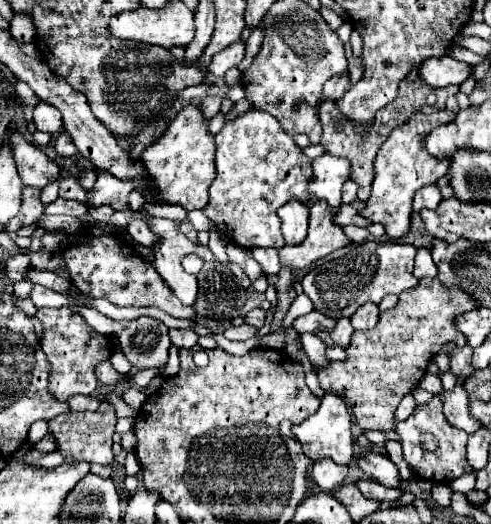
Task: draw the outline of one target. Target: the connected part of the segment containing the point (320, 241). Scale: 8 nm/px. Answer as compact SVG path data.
M317 200L309 216L307 240L297 246L283 246L279 250L281 264L293 268L307 268L311 262L331 254L333 250L349 246L351 240L347 238L343 228L333 222L335 216L337 208L331 208L329 204L323 204L323 200Z

